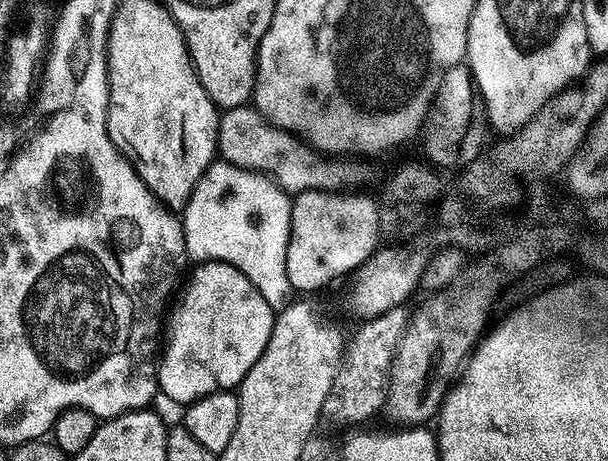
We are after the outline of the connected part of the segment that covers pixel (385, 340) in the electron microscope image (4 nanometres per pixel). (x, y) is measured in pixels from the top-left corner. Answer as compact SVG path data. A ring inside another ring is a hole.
M401 306L388 310L383 316L369 317L359 326L358 333L349 337L342 369L338 371L335 386L322 407L323 417L335 416L344 424L356 424L385 409L394 355L408 323L406 310Z

